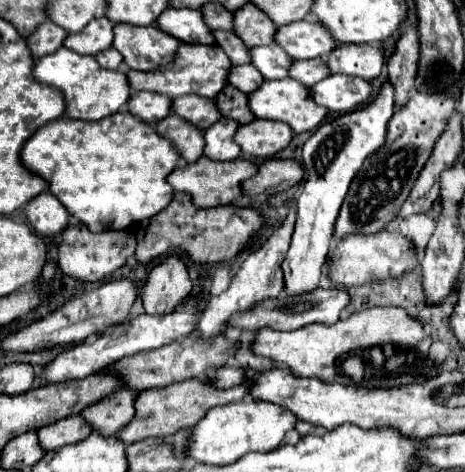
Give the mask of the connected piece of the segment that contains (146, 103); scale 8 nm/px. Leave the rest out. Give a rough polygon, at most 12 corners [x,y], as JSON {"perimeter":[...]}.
{"perimeter":[[132,93],[128,113],[158,123],[170,113],[170,99],[156,93]]}

